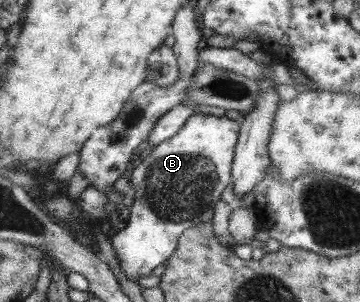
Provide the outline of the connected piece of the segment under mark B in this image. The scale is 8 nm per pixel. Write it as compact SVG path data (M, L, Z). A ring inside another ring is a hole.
M197 112L175 136L154 146L134 167L130 174L134 198L128 222L110 238L119 269L127 280L137 282L149 276L153 267L172 256L181 233L213 217L215 202L232 177L239 135L238 121Z

